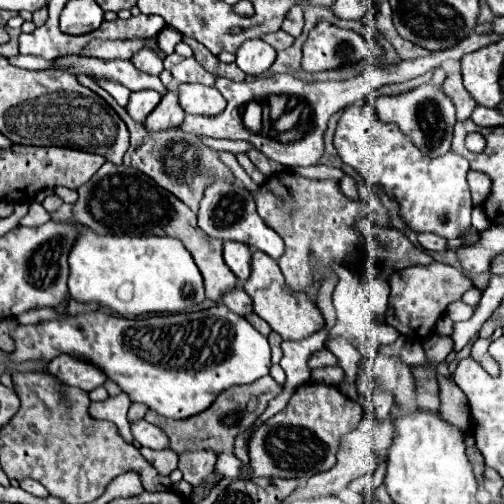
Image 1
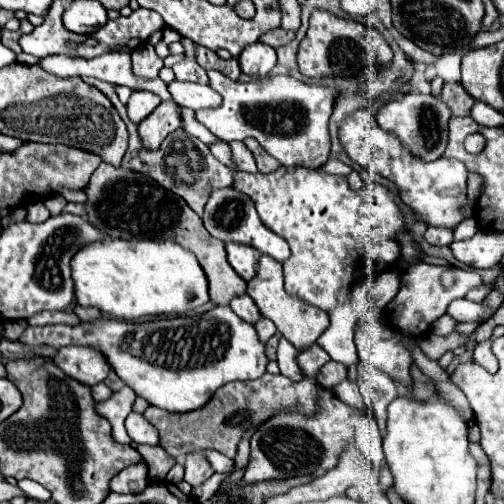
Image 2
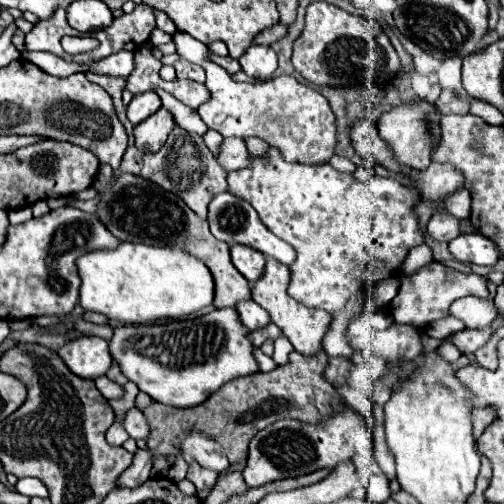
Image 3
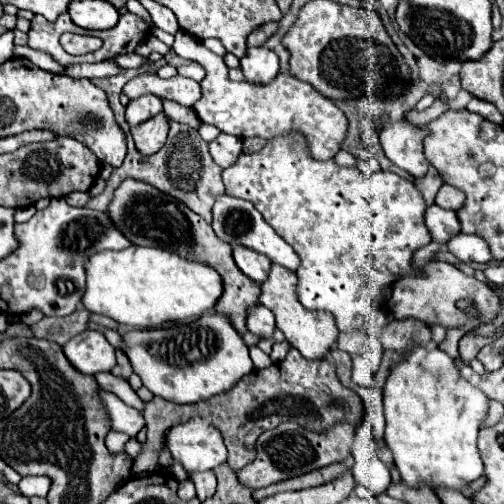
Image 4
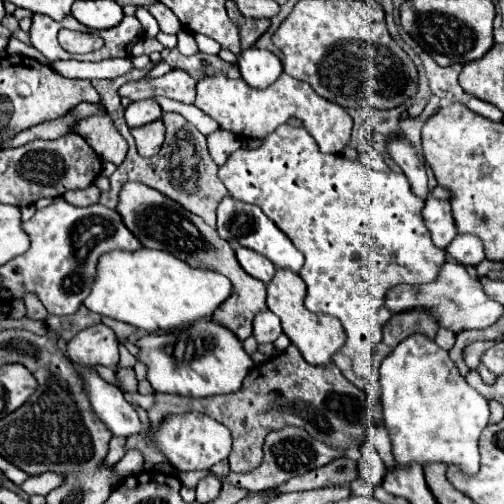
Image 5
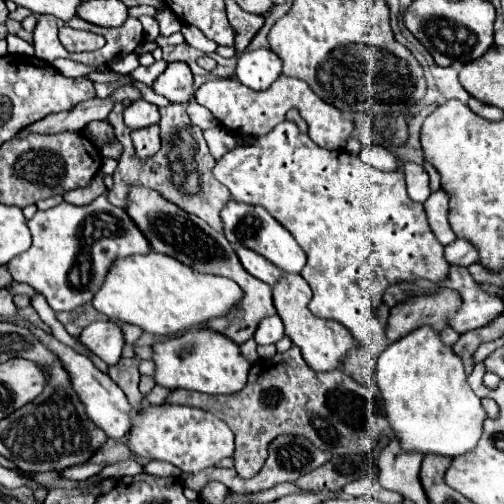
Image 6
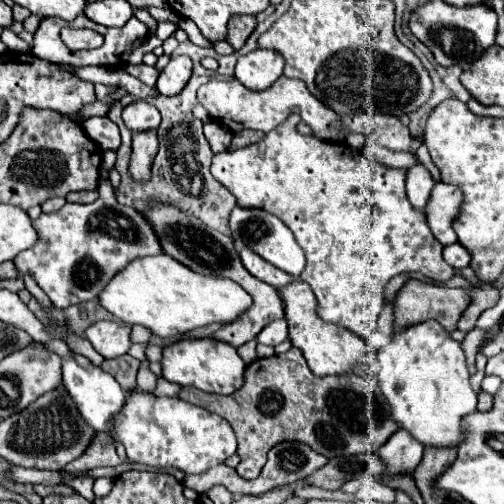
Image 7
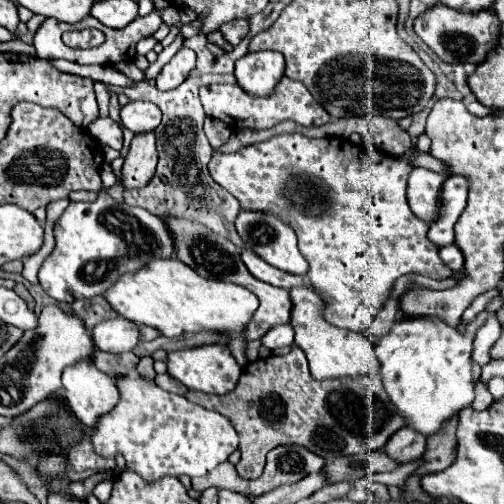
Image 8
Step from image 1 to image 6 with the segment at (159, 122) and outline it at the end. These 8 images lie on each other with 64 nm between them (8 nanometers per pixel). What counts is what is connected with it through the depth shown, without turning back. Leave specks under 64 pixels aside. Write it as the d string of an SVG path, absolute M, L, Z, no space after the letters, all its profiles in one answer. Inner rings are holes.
M150 126L150 128L142 128L142 130L132 132L132 142L136 148L136 156L140 160L146 160L158 152L158 148L160 148L160 136L158 134L160 134L158 126Z

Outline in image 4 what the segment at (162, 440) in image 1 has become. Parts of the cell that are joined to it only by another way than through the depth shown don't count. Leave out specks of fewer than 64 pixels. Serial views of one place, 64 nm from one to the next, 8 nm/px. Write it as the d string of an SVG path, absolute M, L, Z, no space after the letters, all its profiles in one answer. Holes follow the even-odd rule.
M98 386L98 396L100 396L100 404L104 404L104 410L110 418L112 430L124 432L124 434L134 438L140 432L140 428L144 426L142 412L138 412L132 406L126 406L114 392L108 392L100 386Z

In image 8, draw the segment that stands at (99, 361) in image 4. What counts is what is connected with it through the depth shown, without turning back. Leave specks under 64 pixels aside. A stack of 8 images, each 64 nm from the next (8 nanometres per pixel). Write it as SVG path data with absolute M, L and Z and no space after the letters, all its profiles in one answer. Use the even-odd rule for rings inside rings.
M112 318L92 328L92 338L98 350L128 352L140 342L140 328L124 318Z

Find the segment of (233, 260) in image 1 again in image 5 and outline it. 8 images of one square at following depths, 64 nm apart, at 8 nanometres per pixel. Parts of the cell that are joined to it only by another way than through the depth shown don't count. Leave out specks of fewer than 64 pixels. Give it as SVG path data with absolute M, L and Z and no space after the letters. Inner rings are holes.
M238 246L238 248L236 248L236 258L238 258L240 266L242 266L250 276L262 280L264 284L268 284L268 280L272 280L272 276L276 274L276 266L274 266L268 258L260 256L258 252L252 252L250 248Z

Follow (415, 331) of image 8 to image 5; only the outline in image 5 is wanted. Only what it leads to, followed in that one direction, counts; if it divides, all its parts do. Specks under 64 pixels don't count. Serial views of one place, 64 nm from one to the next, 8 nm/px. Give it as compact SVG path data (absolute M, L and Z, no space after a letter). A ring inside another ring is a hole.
M412 334L402 340L380 364L380 386L382 386L382 408L384 424L392 440L392 452L400 464L428 464L446 462L458 464L466 474L476 474L480 468L478 438L488 424L488 402L476 390L472 390L466 378L458 372L448 352L442 350L434 340L424 334Z

